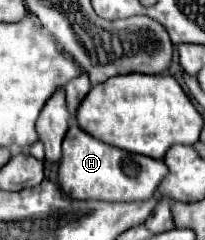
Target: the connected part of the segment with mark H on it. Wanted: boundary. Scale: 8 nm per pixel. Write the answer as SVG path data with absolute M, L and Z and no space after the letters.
M73 124L63 140L63 158L59 164L59 184L65 194L69 194L75 200L105 200L105 202L145 202L157 194L159 184L167 176L167 166L163 160L153 160L149 156L125 152L121 148L113 148L93 136L89 136L85 130L81 130L77 124Z

